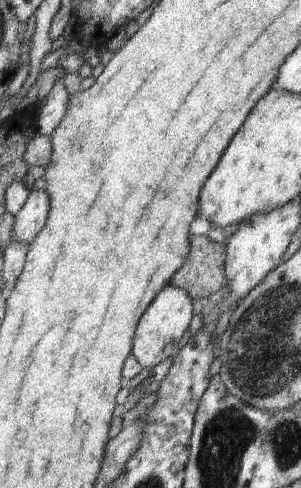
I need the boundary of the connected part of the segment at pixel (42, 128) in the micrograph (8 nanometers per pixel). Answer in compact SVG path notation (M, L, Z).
M63 80L55 82L55 86L47 96L47 103L37 111L36 126L38 134L51 137L53 130L61 124L69 108L69 96Z

